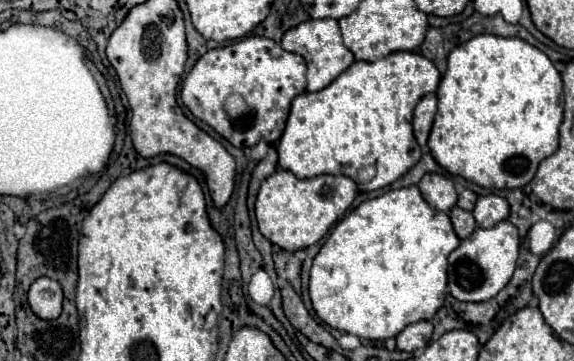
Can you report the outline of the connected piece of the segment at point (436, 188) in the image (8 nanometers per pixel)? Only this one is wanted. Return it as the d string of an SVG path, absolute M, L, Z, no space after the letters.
M426 174L420 184L418 184L422 196L426 198L426 202L430 206L434 206L436 210L442 212L450 212L456 206L458 194L454 190L454 184L450 178L442 176L442 174Z

